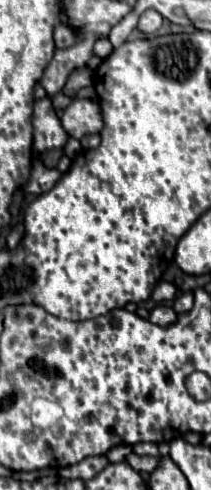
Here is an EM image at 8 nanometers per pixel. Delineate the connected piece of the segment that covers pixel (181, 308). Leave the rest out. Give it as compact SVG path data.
M181 293L181 295L175 299L175 303L173 303L173 309L175 309L177 313L187 313L191 307L193 307L193 295L191 295L191 293Z

